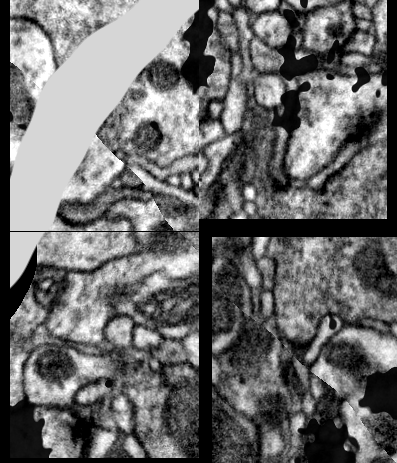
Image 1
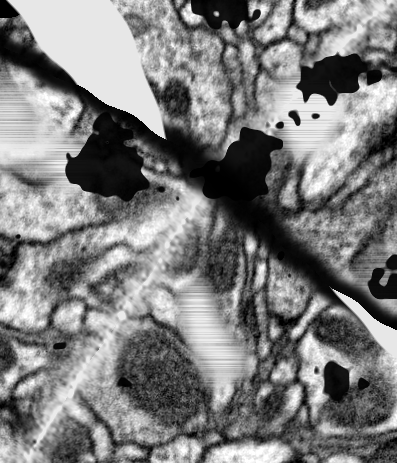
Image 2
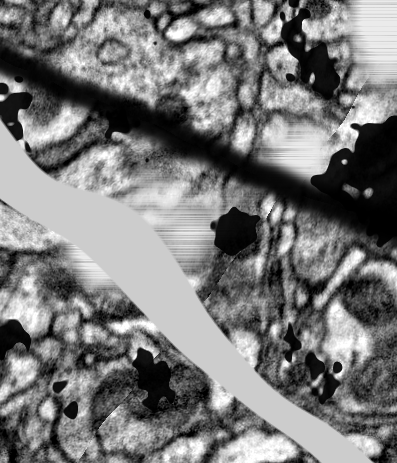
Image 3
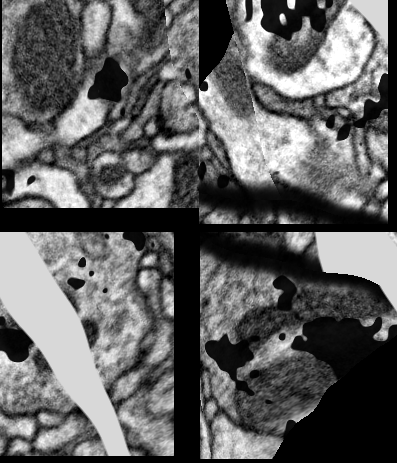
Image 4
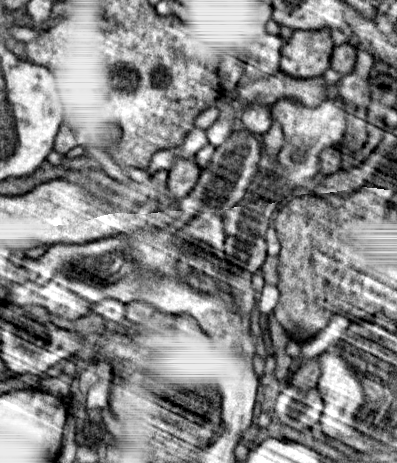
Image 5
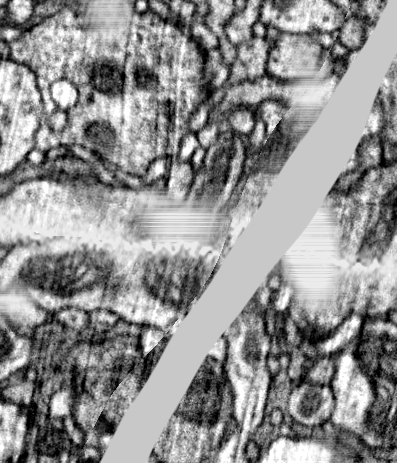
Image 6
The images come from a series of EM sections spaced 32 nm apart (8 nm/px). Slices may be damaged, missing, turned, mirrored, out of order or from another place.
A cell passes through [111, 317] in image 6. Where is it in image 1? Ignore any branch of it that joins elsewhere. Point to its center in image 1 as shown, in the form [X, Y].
[144, 338]

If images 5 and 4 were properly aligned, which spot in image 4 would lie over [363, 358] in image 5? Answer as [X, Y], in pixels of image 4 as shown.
[189, 186]

